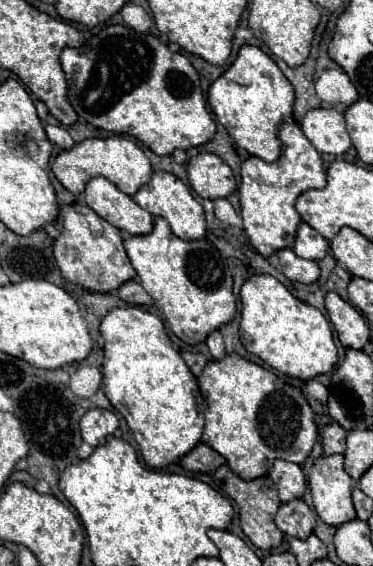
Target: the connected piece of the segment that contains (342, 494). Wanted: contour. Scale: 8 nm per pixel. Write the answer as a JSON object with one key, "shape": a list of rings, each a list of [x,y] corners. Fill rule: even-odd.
{"shape":[[[340,454],[322,456],[310,468],[308,484],[316,514],[322,522],[340,526],[356,518],[356,510],[352,506],[354,480],[344,472],[344,458]]]}

